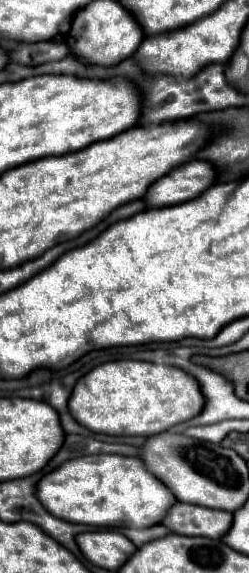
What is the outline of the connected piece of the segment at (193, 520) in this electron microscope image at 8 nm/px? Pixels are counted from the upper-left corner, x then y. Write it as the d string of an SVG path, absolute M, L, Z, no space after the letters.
M176 502L174 506L170 506L160 524L182 536L222 538L232 526L232 512Z

